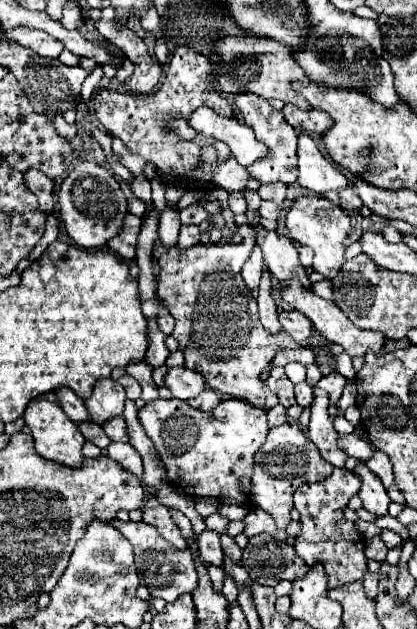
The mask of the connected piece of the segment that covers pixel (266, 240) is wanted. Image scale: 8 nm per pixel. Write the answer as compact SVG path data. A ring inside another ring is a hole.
M260 227L256 235L256 243L260 245L264 253L264 261L274 277L278 277L280 281L298 279L306 289L312 287L302 263L298 261L298 251L290 237Z

